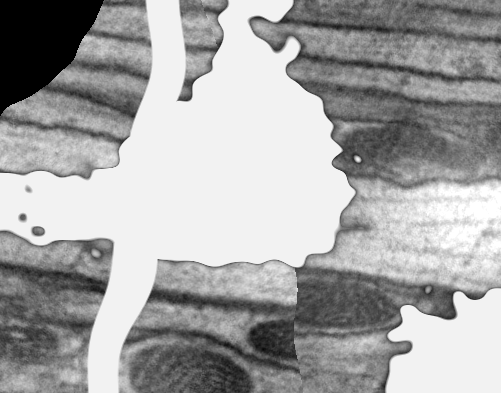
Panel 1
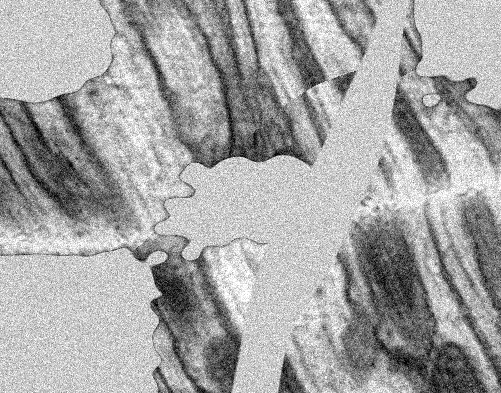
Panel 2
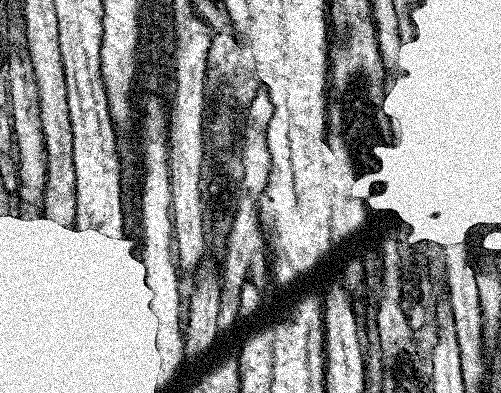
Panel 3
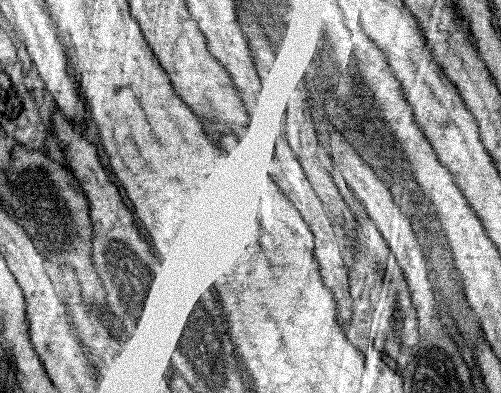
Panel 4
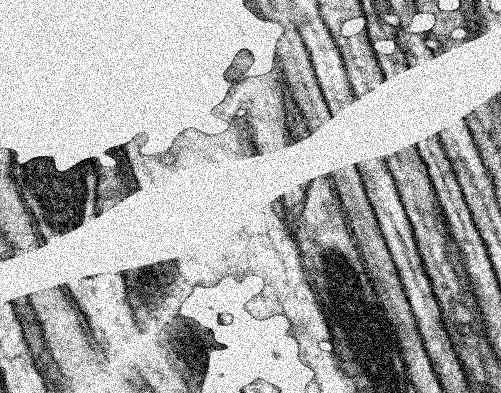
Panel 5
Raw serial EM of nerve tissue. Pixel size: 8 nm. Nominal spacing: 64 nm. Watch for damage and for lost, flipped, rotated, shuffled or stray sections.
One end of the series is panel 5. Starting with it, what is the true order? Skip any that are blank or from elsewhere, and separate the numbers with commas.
5, 1, 4, 3, 2

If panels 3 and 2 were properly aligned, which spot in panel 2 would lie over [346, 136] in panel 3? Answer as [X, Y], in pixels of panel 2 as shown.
[186, 280]

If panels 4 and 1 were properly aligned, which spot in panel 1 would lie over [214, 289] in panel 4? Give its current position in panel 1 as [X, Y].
[314, 268]

